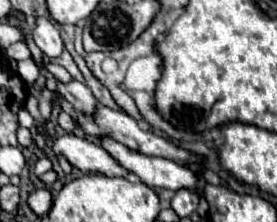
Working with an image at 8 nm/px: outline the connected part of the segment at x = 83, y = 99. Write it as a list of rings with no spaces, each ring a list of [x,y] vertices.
[[[73,80],[69,84],[59,82],[59,94],[63,94],[65,100],[71,102],[75,106],[75,110],[79,110],[83,114],[95,114],[95,110],[97,110],[95,96],[91,94],[91,90],[85,84],[81,84],[77,80]]]

